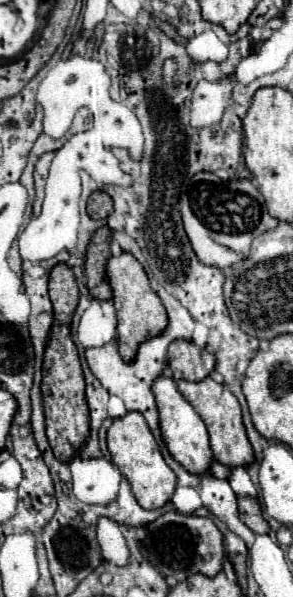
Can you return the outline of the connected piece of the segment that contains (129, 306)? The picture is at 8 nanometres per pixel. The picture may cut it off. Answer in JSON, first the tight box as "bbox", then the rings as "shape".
{"bbox":[107,254,169,364],"shape":[[[121,254],[117,258],[111,258],[107,264],[107,276],[113,288],[113,302],[117,308],[117,346],[121,358],[129,364],[133,362],[133,356],[137,356],[137,348],[145,340],[159,336],[169,324],[169,320],[165,306],[149,286],[143,266],[131,254]]]}

